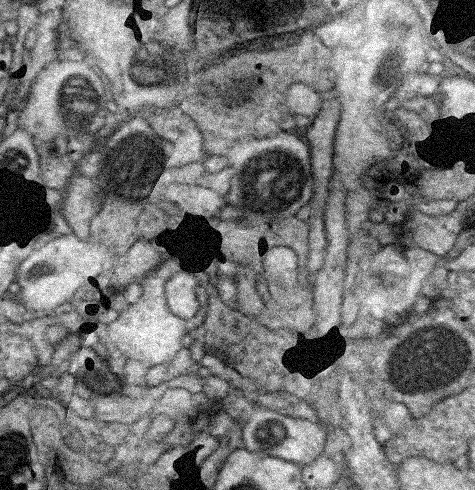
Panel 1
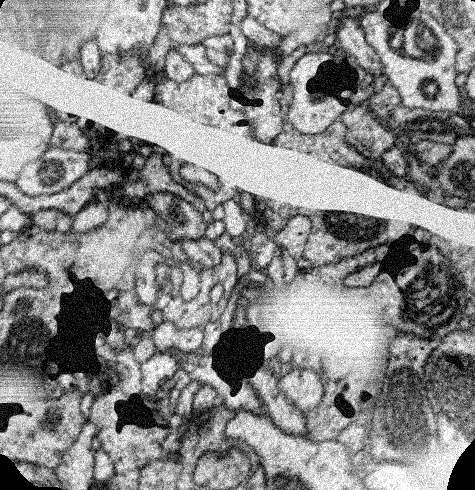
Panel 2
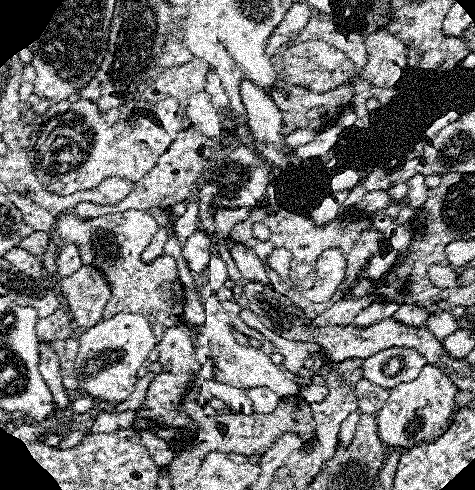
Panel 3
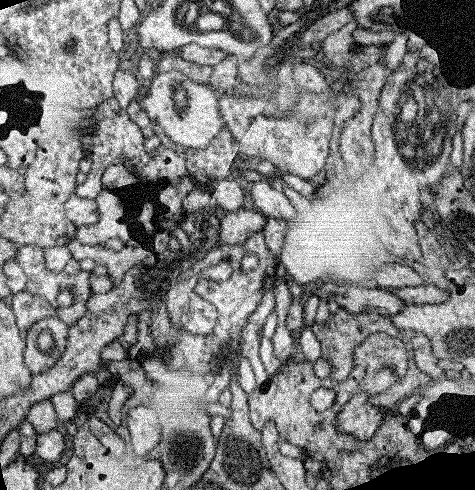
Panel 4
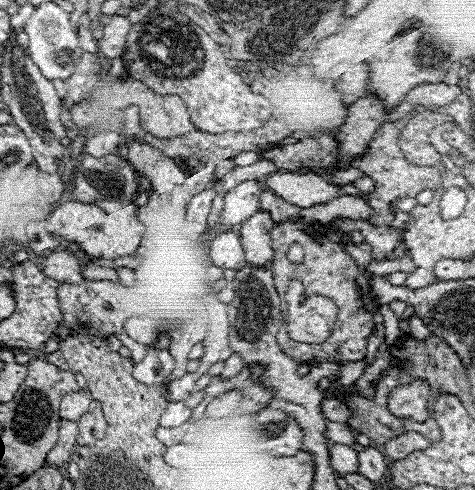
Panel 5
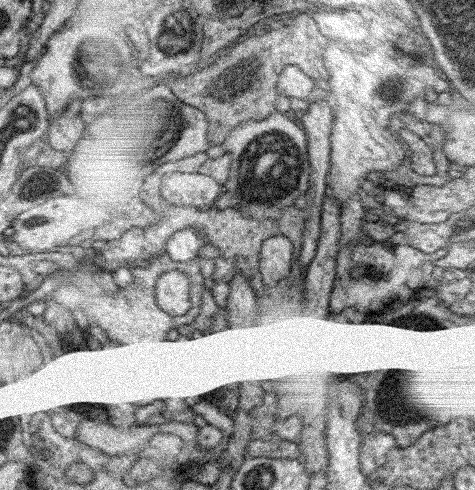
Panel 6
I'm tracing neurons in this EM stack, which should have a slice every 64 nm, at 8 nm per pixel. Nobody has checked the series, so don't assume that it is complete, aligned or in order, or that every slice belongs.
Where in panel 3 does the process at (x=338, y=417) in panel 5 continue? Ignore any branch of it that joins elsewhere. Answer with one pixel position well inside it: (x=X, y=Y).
(x=413, y=315)

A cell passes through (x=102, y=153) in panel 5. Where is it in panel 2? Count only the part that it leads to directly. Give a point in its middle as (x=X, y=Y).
(x=393, y=159)

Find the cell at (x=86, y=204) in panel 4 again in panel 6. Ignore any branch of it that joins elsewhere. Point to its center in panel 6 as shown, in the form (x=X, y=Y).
(x=121, y=412)

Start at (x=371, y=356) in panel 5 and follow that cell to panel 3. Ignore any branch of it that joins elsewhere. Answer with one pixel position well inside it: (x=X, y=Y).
(x=407, y=213)

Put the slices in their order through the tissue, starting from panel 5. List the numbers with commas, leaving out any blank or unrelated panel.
5, 4, 3, 2, 1, 6

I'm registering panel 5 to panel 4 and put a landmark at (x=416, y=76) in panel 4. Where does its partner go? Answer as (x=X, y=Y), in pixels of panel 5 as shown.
(x=135, y=46)

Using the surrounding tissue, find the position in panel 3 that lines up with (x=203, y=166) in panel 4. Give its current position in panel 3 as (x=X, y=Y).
(x=163, y=309)

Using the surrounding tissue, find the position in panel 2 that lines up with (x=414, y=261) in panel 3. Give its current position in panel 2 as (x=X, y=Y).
(x=64, y=285)

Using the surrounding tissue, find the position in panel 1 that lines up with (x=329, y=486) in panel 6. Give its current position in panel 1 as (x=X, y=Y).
(x=344, y=449)

